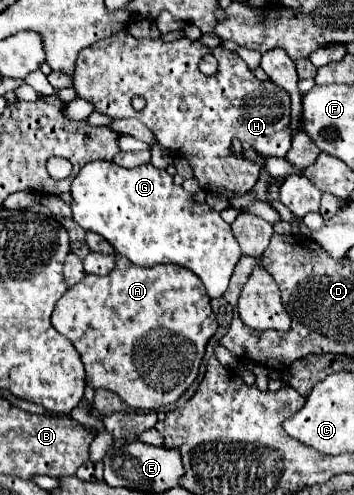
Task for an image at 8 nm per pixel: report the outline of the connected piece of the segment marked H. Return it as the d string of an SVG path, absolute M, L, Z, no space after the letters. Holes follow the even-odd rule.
M120 29L112 37L106 37L100 43L80 51L72 87L78 99L86 99L94 105L96 113L104 113L112 121L126 117L142 121L154 133L160 145L178 157L188 159L202 191L214 197L222 195L232 199L248 193L258 181L264 157L286 157L290 151L290 95L276 83L258 81L234 51L226 51L222 47L208 49L200 41L190 41L186 37L172 43L162 39L136 39L126 29ZM204 55L214 55L218 59L218 71L212 77L206 77L198 69ZM134 97L146 99L146 107L142 111L132 107Z

